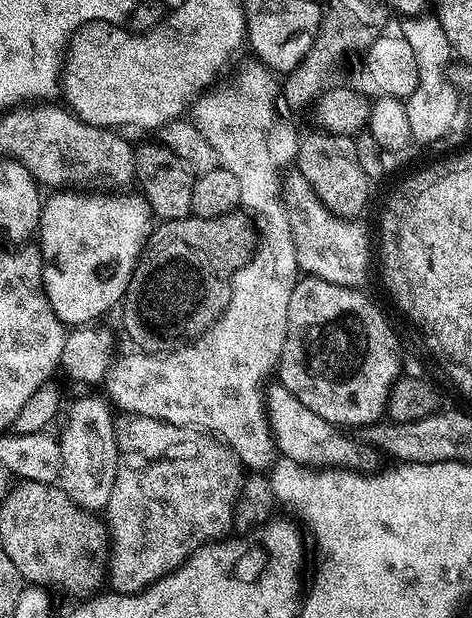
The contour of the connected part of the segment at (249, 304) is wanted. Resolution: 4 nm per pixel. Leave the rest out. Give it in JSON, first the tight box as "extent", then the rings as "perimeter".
{"extent":[105,82,301,472],"perimeter":[[[255,82],[244,84],[243,94],[247,98],[238,98],[235,94],[210,94],[194,103],[193,121],[201,136],[213,144],[219,166],[237,176],[237,184],[241,188],[239,205],[257,219],[257,241],[250,259],[231,277],[231,295],[223,315],[200,338],[181,350],[165,355],[130,352],[124,358],[118,357],[105,379],[105,394],[118,409],[120,406],[124,410],[124,415],[152,418],[206,432],[230,450],[246,469],[248,466],[251,472],[267,472],[277,461],[277,447],[275,436],[271,433],[265,387],[268,385],[267,377],[270,374],[272,377],[279,364],[287,331],[289,296],[293,296],[293,288],[301,277],[297,248],[287,219],[283,169],[298,159],[301,138],[298,133],[295,135],[290,120],[279,115],[270,92],[262,90]]]}

